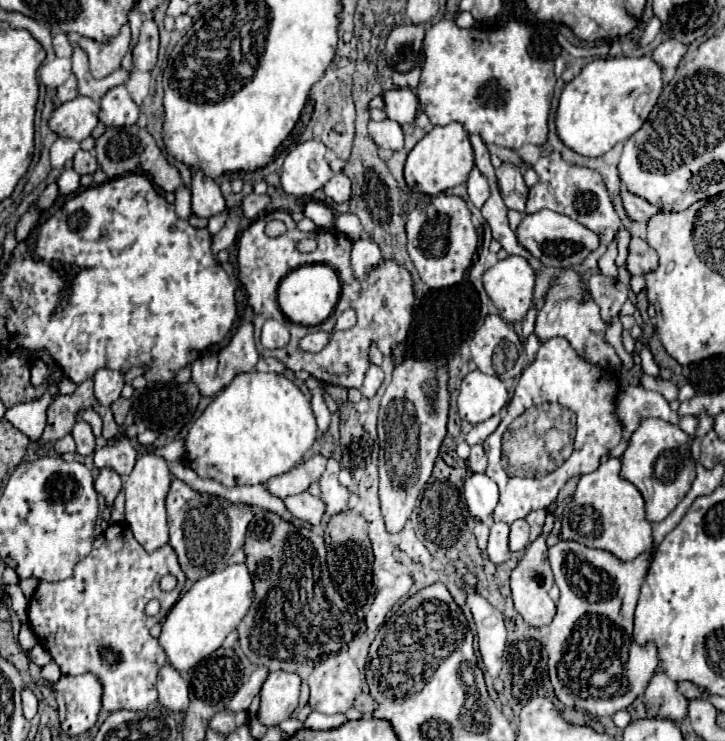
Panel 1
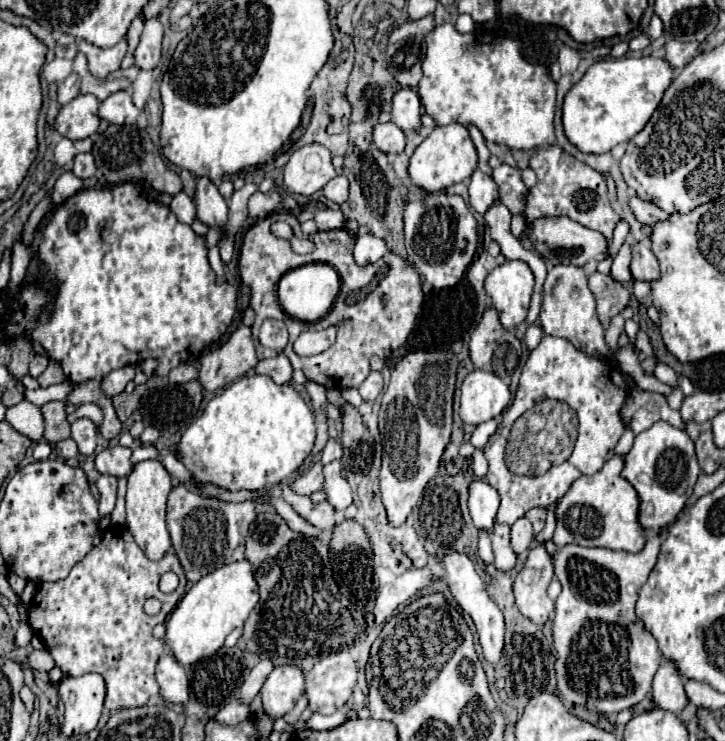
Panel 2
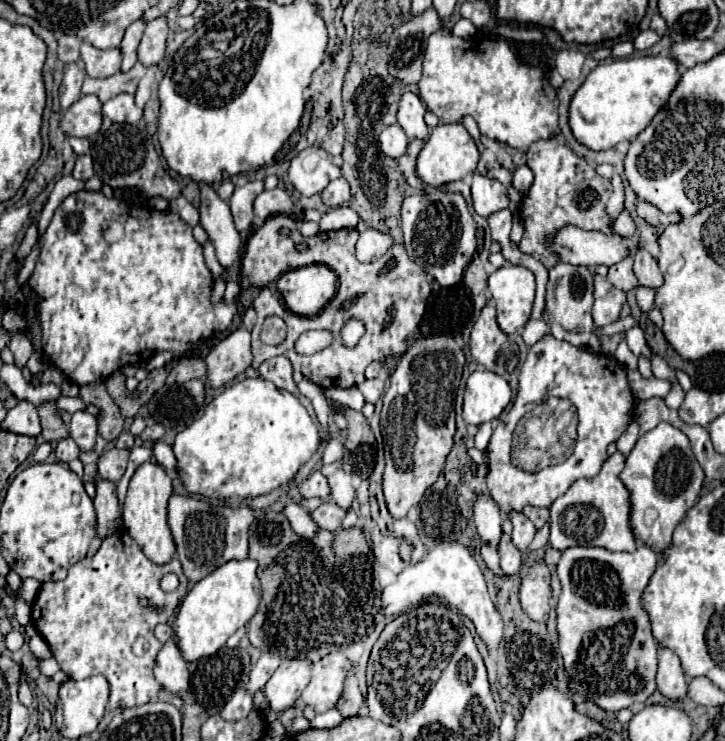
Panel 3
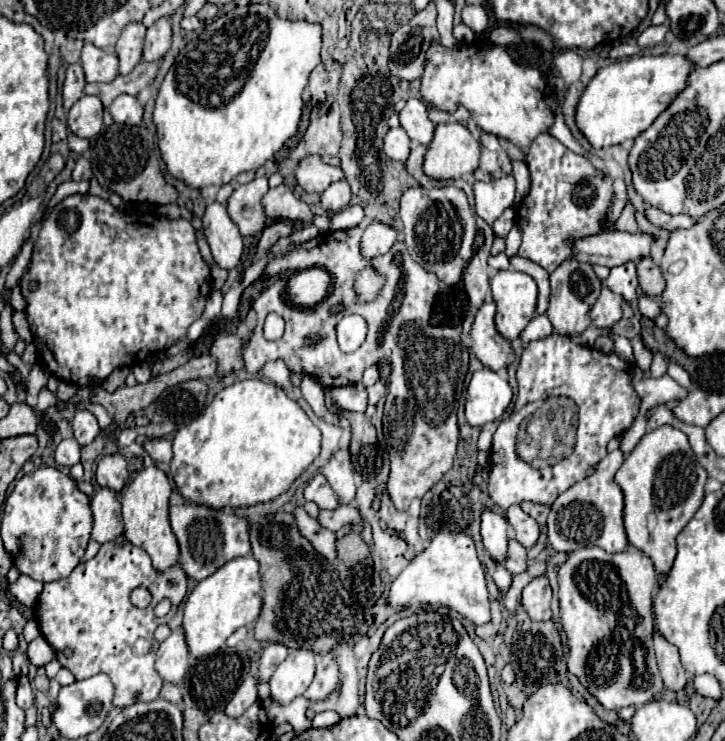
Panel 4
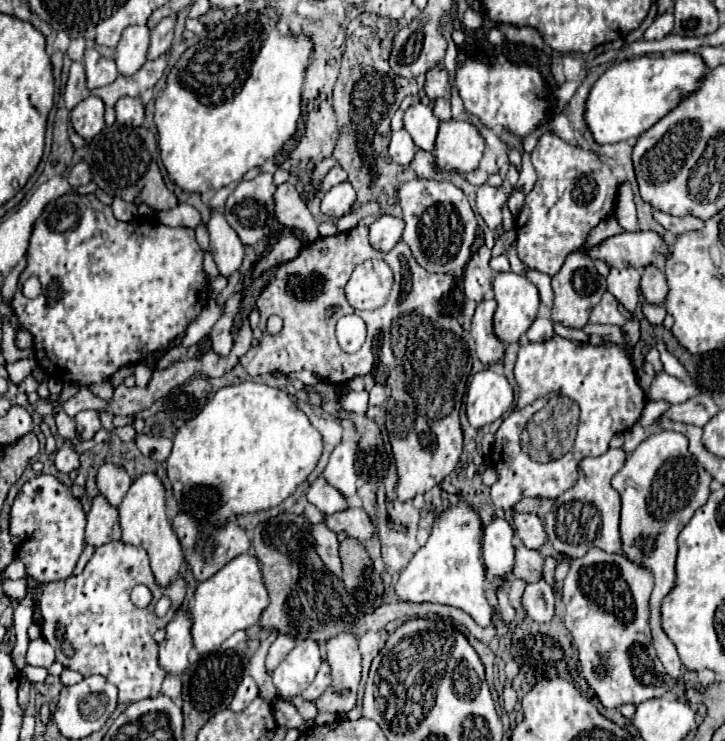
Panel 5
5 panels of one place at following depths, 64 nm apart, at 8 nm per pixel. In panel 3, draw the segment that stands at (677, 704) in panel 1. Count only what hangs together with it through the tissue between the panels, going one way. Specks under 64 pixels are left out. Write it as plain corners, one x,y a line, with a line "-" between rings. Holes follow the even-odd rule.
658,648
658,674
656,674
656,690
672,702
678,702
686,696
686,676
680,668
680,658
668,650

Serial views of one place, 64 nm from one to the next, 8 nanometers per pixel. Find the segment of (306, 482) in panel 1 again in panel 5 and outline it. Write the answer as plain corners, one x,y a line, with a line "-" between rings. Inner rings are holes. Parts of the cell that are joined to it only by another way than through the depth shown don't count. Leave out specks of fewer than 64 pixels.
322,476
316,478
316,480
310,484
306,498
308,498
308,502
312,502
322,514
334,514
334,512
340,512
340,510
348,508
346,498
344,498
334,486
330,486

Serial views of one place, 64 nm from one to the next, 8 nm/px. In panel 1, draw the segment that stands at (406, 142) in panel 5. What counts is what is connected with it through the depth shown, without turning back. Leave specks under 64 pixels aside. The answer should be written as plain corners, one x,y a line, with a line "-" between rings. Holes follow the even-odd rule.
382,120
382,122
368,122
368,132
370,138
376,142
376,146
386,148
386,150
400,150
404,146
404,136
400,124
394,120

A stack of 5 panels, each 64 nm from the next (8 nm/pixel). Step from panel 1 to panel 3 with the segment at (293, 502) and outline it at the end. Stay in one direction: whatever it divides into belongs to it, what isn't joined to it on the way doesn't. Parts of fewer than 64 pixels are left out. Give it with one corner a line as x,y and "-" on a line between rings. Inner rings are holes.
324,502
314,512
310,512
310,516
320,528
324,528
328,532
336,532
340,528
342,518
346,516
346,510
336,506
334,502

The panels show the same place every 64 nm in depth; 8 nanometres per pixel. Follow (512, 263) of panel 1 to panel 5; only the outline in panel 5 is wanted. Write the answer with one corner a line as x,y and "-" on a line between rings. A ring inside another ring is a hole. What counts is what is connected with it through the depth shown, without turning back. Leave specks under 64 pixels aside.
500,272
494,282
494,298
498,302
494,314
494,332
504,344
518,342
530,328
538,312
538,288
522,274

